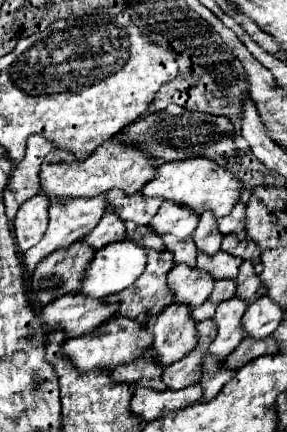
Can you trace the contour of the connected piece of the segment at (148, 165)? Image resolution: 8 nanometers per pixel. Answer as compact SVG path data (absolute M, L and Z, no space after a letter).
M114 140L98 146L94 154L90 154L86 160L76 160L70 152L54 148L40 168L40 194L46 194L50 202L64 202L70 198L94 198L112 188L120 188L126 194L132 194L138 192L154 176L154 170L156 162L150 156L142 154L138 148L120 146Z

